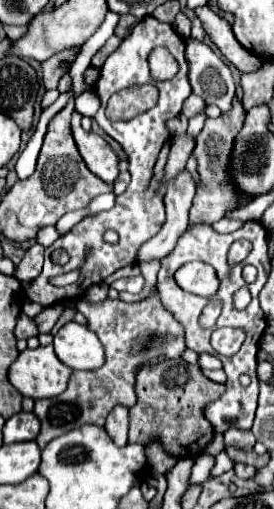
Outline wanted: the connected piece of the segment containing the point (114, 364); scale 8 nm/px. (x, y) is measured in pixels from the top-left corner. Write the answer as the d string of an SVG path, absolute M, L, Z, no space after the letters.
M157 293L153 297L149 297L147 301L139 301L139 303L125 303L125 301L101 301L101 303L89 303L85 299L81 299L77 303L77 311L81 311L87 321L89 321L89 329L101 339L105 351L105 365L97 371L73 371L71 379L69 379L69 387L65 393L61 393L59 397L51 397L51 399L43 399L35 403L35 415L41 421L41 433L37 435L37 445L43 449L51 439L77 429L85 423L93 423L93 425L105 425L105 417L109 415L109 411L115 405L123 405L123 407L133 407L137 401L135 395L135 375L143 365L153 365L159 363L163 359L177 359L183 351L185 351L185 341L183 341L183 329L181 325L163 309Z

